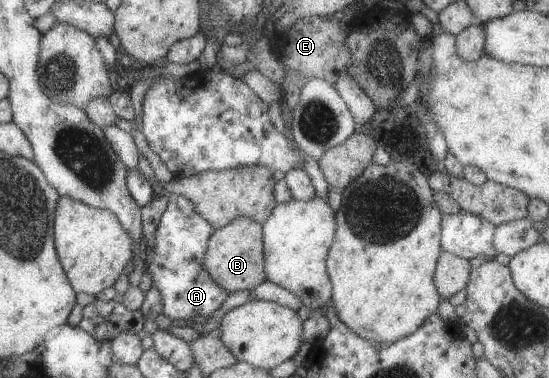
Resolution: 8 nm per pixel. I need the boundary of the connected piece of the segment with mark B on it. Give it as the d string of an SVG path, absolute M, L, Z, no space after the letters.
M239 216L221 229L215 229L207 240L203 256L203 268L211 280L227 294L251 290L266 280L263 270L263 246L261 225Z

